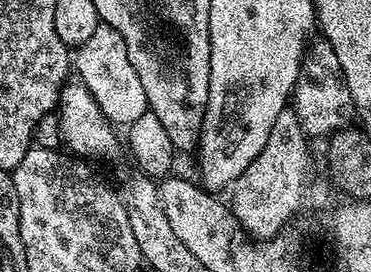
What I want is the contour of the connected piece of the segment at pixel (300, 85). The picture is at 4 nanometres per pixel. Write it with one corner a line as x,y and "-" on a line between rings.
325,40
311,41
305,49
299,76
295,82
292,95
292,109
300,120
300,128
307,139
329,139
337,130
344,130
355,121
352,92
348,92
344,72
340,68
340,60
336,60
336,52
332,52
332,44

